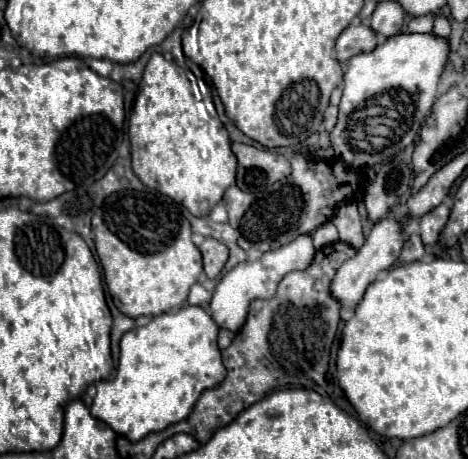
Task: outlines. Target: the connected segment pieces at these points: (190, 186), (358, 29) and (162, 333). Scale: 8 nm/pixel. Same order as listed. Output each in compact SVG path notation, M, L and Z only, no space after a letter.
M153 54L145 66L143 80L139 84L135 106L129 118L129 140L131 140L131 160L133 172L139 180L173 198L181 206L185 206L193 216L205 216L211 208L223 198L225 190L235 184L237 160L231 152L229 134L219 120L211 91L204 78L200 80L189 70L177 66L175 62L165 60L161 54Z
M351 24L347 26L335 44L335 52L337 52L337 60L343 64L347 62L351 56L359 54L359 52L369 52L371 48L375 48L379 42L377 34L373 28L365 26L365 24Z
M191 304L173 312L159 314L149 324L125 332L121 338L121 356L115 380L105 380L97 384L91 416L103 420L117 434L127 436L131 442L137 442L151 432L159 432L171 424L181 422L183 418L189 416L199 396L205 390L217 388L225 378L225 366L221 362L217 336L219 336L219 324L213 320L213 316L203 306L191 306Z

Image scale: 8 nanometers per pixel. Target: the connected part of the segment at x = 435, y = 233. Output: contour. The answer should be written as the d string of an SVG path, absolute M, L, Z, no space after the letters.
M439 204L437 208L433 208L425 216L421 216L421 220L419 220L419 236L421 236L423 244L427 244L427 246L437 244L439 234L443 230L447 218L449 218L449 208L445 204Z

